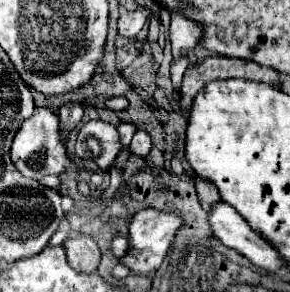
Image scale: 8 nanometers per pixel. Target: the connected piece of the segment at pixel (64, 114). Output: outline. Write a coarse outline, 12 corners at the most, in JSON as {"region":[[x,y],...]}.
{"region":[[65,104],[59,110],[61,138],[81,122],[81,104]]}

